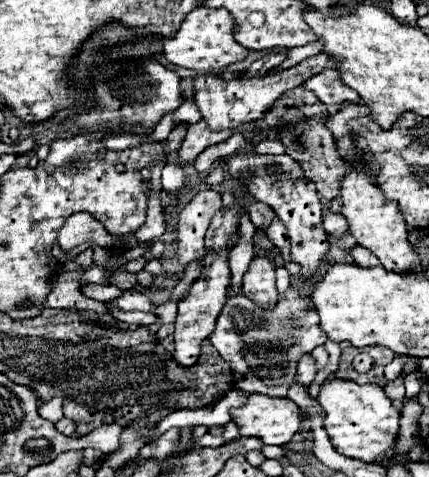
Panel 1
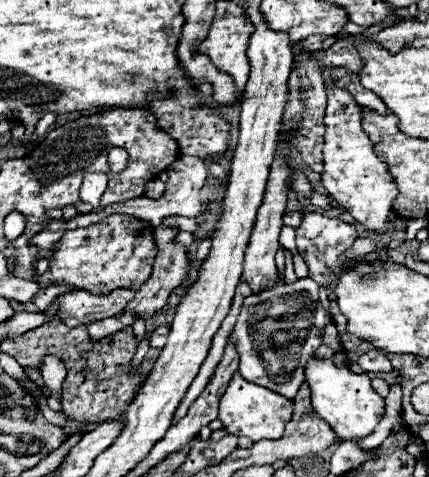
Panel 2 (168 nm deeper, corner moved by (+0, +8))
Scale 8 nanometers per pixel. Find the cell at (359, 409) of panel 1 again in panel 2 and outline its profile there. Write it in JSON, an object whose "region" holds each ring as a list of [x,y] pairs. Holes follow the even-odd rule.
{"region":[[[310,358],[306,364],[306,382],[312,390],[314,412],[330,424],[340,440],[358,442],[374,432],[384,418],[384,398],[370,386],[366,374],[354,374],[348,368],[336,368],[332,360]]]}

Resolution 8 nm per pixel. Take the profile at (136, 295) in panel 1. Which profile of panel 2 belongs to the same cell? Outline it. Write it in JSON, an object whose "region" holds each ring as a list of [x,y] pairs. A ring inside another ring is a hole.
{"region":[[[116,288],[106,296],[74,290],[60,296],[58,316],[70,328],[78,324],[90,324],[94,320],[116,316],[118,312],[122,312],[122,308],[126,308],[130,300],[134,300],[134,296],[136,292],[130,288]]]}

